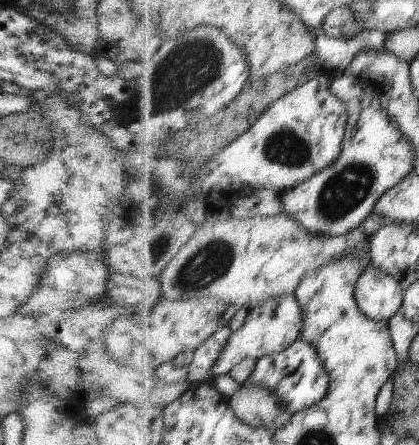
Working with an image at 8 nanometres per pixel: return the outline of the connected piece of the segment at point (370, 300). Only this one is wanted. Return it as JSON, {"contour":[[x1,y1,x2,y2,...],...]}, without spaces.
{"contour":[[373,263,361,275,356,296,365,315,380,323,387,323,402,307,401,285]]}

